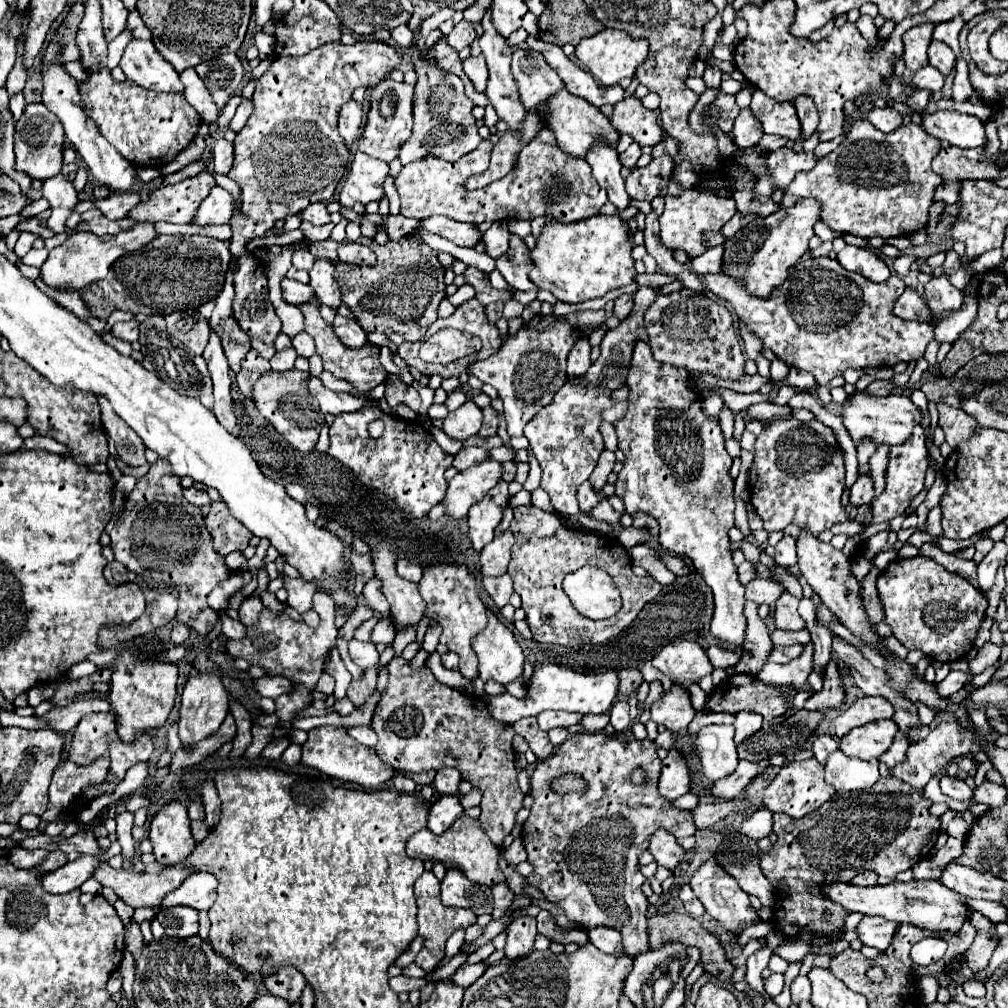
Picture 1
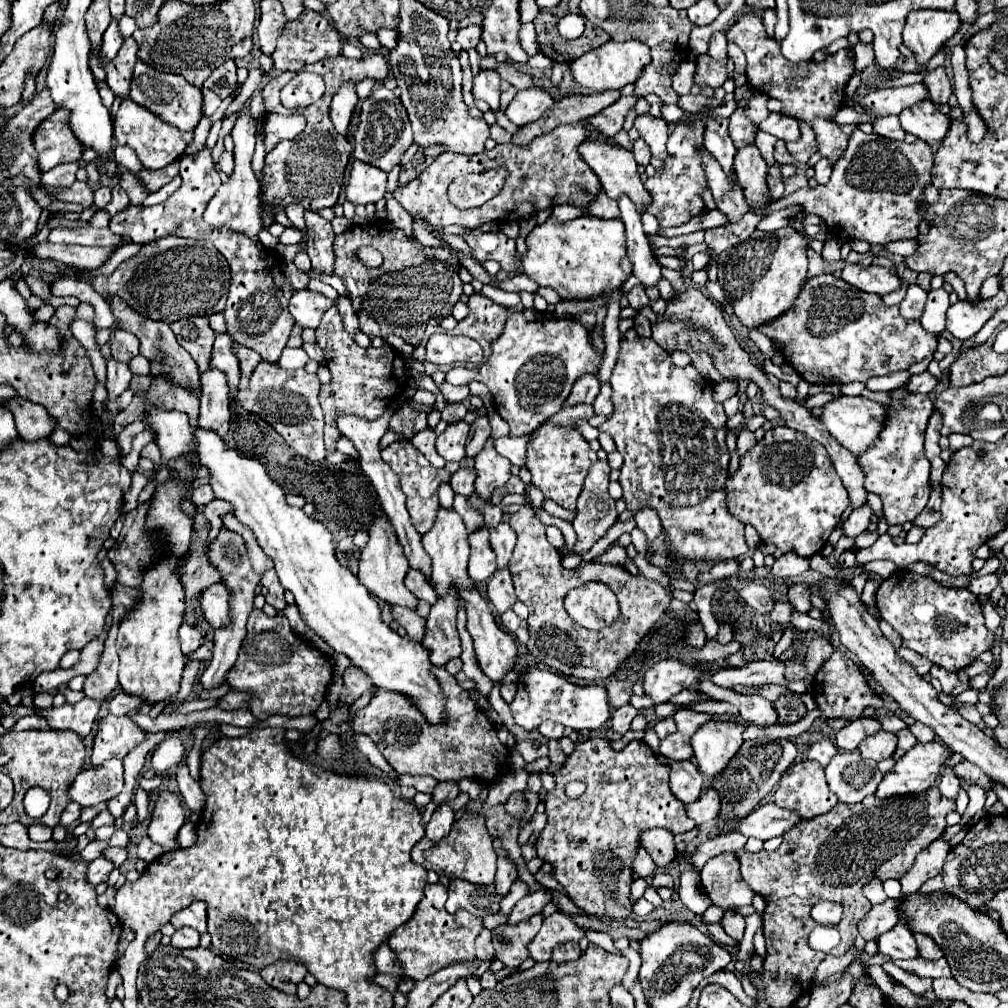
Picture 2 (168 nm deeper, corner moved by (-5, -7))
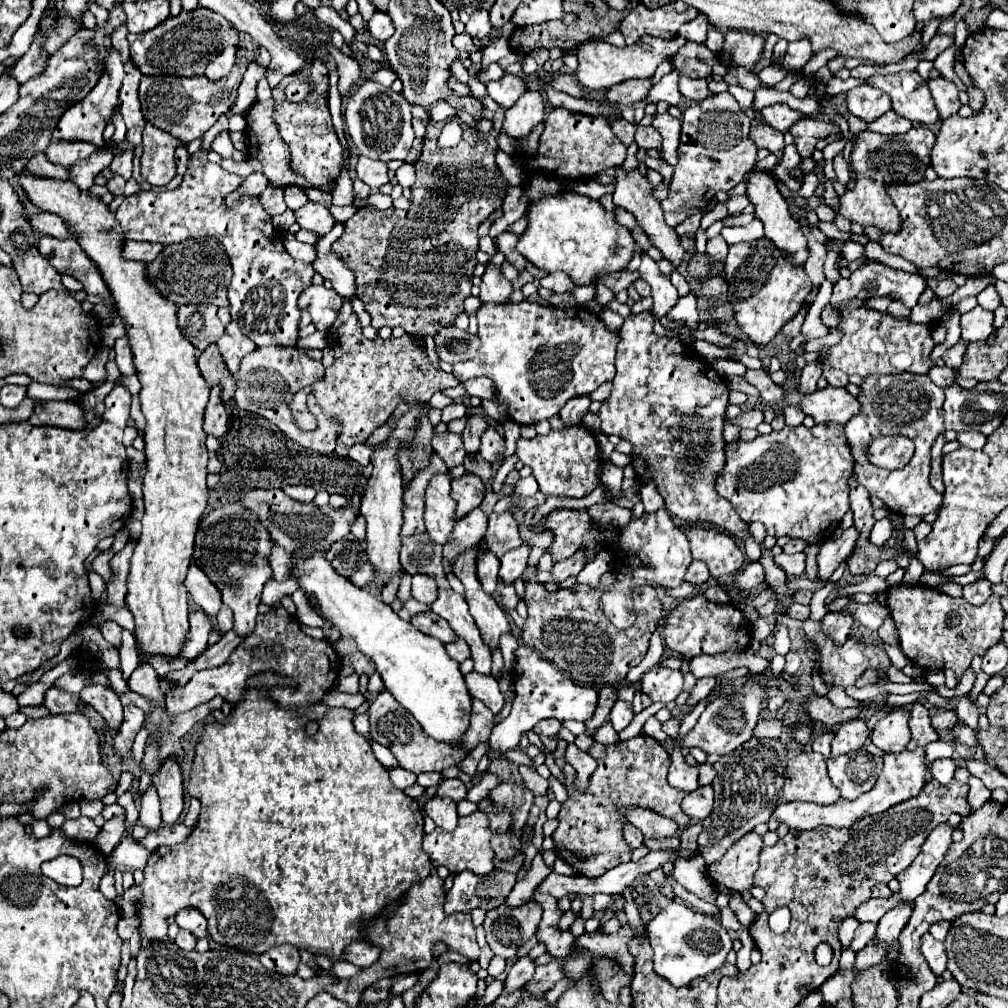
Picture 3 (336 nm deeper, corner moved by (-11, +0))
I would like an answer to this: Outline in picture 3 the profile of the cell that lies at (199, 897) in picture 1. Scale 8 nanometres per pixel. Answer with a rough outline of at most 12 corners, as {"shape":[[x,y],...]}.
{"shape":[[186,907],[176,913],[176,925],[194,933],[208,937],[206,917]]}

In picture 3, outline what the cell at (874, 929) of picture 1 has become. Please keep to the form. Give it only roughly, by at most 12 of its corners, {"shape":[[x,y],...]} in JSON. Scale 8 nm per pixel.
{"shape":[[930,933],[922,935],[920,951],[936,975],[946,969],[946,951]]}

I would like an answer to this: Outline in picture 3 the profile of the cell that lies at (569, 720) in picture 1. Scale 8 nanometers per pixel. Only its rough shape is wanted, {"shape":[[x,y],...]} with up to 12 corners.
{"shape":[[544,719],[534,731],[540,737],[554,737],[562,729],[562,721]]}

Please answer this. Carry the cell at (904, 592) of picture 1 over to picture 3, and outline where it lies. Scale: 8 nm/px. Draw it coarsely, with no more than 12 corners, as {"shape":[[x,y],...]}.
{"shape":[[894,585],[886,607],[904,655],[958,677],[1000,641],[984,605]]}

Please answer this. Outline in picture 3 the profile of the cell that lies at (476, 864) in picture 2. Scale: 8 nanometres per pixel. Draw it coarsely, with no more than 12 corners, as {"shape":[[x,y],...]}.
{"shape":[[478,809],[422,847],[454,875],[494,871],[490,819]]}

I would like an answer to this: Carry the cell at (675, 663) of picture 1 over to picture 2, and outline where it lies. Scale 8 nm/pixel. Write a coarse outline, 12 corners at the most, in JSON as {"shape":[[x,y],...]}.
{"shape":[[662,660],[644,674],[644,692],[664,704],[694,690],[700,670]]}

